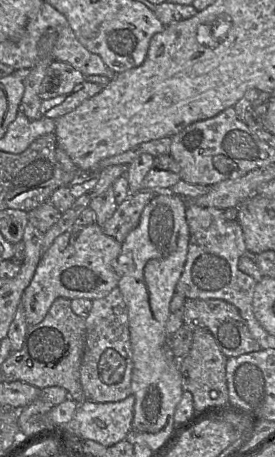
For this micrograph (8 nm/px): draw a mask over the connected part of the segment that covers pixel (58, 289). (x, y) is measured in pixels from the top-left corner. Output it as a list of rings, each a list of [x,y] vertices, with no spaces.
[[[97,224],[73,225],[59,235],[42,256],[30,284],[22,295],[21,305],[28,325],[42,322],[57,298],[94,300],[106,297],[118,285],[116,263],[122,244],[106,235]]]

